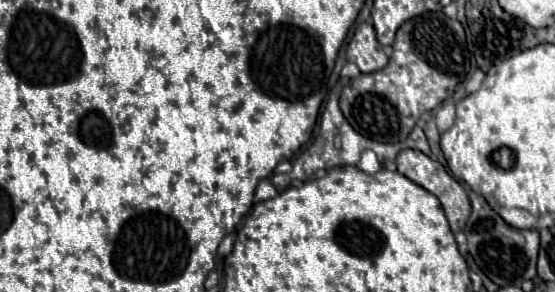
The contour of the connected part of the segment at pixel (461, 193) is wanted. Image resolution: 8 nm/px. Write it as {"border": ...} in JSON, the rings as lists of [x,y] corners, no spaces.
{"border":[[[407,148],[397,154],[397,170],[439,198],[453,232],[463,230],[471,214],[471,202],[461,184],[445,172],[443,164]]]}

